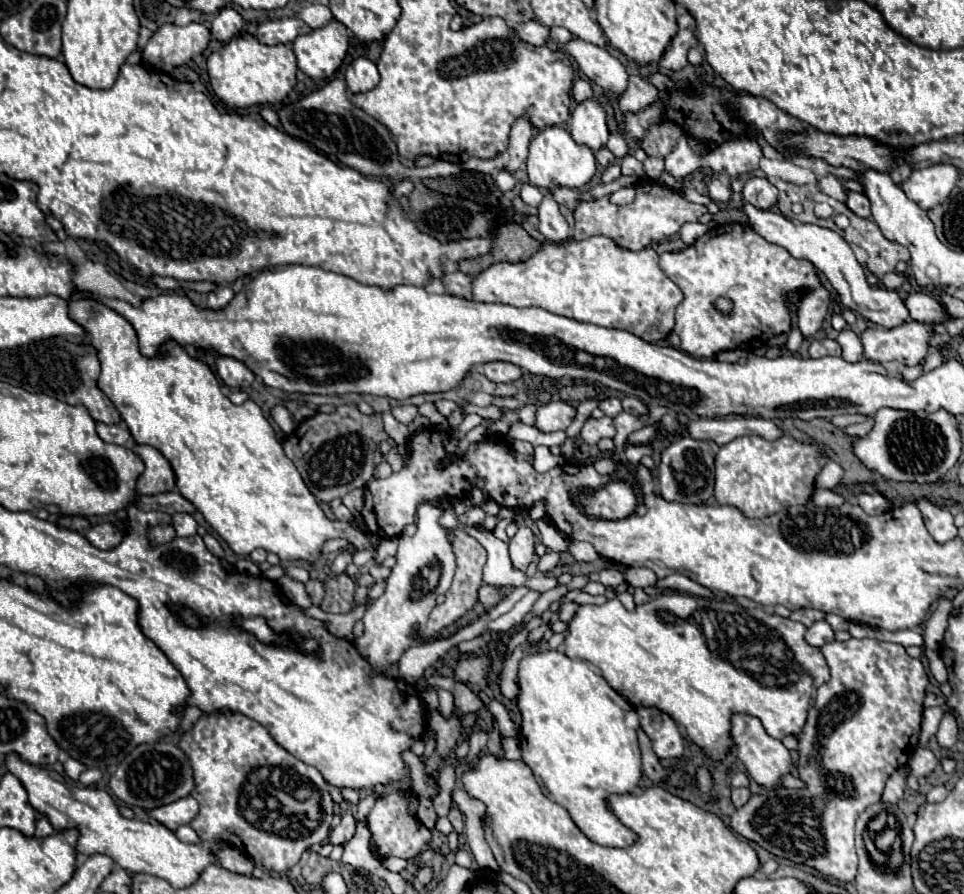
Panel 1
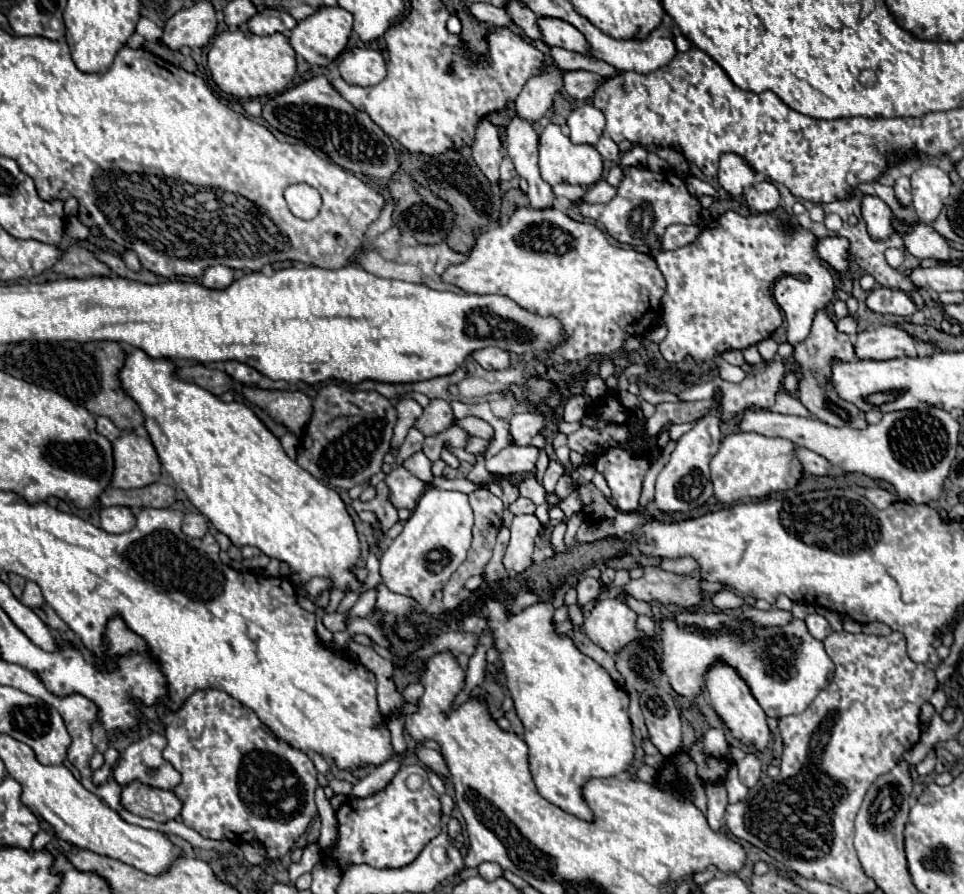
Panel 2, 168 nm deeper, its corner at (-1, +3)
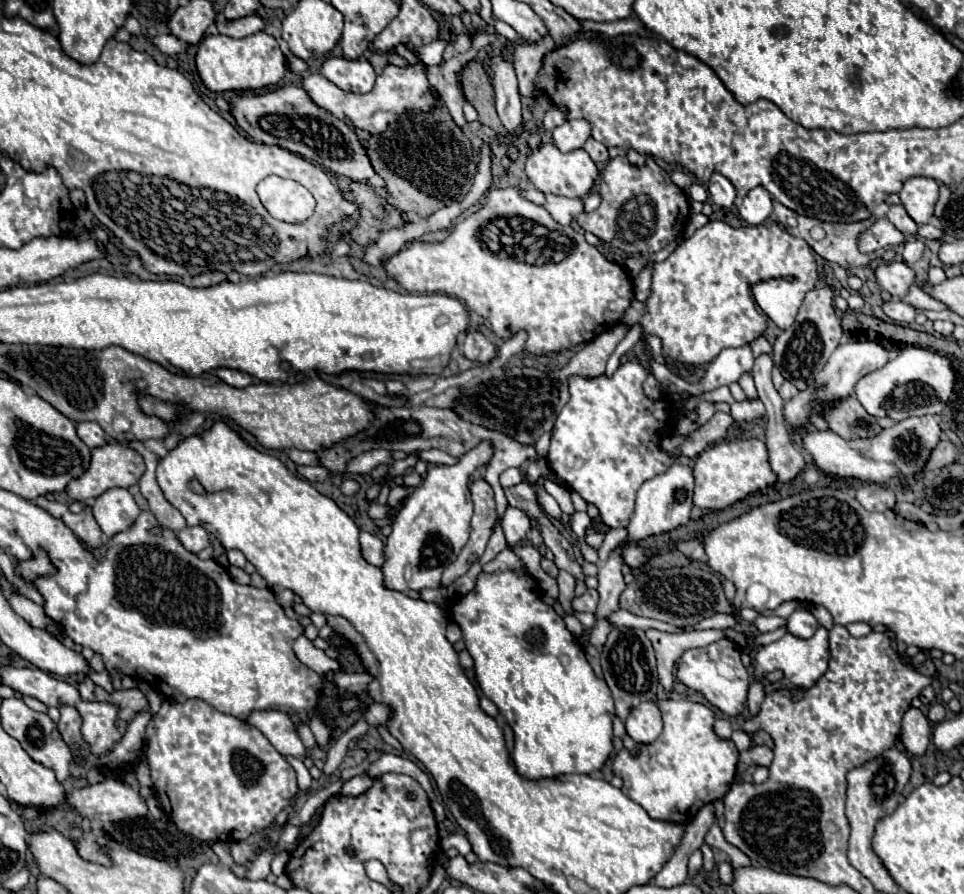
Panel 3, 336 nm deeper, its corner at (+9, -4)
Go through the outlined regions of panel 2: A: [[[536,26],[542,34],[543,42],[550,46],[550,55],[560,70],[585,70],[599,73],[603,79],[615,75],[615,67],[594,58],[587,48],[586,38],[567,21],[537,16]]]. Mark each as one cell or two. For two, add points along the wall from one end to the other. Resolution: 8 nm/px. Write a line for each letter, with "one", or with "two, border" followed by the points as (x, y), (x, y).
A: two, border (550, 46), (562, 46), (569, 50), (592, 56)

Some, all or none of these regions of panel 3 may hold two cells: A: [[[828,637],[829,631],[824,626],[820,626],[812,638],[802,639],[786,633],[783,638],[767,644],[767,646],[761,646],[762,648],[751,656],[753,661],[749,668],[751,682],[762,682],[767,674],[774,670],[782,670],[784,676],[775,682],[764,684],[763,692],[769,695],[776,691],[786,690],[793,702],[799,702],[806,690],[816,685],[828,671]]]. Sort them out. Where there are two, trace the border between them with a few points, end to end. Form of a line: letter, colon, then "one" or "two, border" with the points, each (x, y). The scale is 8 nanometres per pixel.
A: one

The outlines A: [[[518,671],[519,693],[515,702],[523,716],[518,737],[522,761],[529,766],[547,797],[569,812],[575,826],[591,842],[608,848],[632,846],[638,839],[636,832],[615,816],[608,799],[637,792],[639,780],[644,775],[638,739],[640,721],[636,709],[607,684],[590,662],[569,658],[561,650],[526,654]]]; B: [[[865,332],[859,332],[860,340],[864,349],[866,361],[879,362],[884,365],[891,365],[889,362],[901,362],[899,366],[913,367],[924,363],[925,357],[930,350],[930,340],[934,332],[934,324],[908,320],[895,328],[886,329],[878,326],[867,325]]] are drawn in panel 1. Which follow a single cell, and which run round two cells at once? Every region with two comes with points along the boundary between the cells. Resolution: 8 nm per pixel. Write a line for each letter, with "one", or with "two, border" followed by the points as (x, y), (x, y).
A: one
B: one

